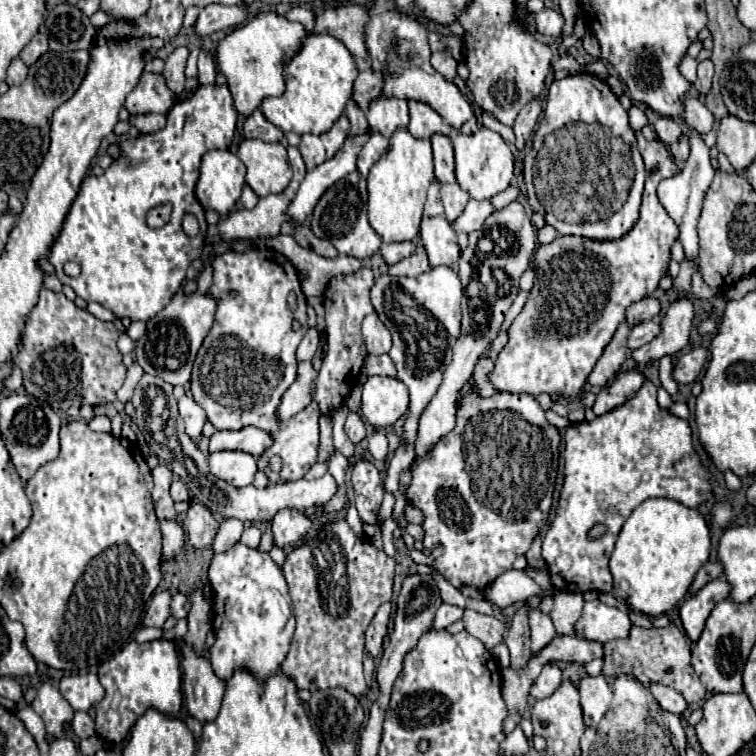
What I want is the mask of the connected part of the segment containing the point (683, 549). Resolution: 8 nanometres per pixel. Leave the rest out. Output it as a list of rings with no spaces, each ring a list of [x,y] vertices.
[[[646,499],[624,523],[610,557],[612,595],[648,617],[664,615],[684,599],[708,555],[710,531],[696,509],[688,509],[674,499]]]

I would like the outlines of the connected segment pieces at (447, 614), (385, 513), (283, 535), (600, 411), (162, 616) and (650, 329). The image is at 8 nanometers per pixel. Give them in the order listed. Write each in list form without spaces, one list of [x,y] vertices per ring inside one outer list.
[[[442,603],[442,607],[436,611],[436,617],[434,617],[432,629],[446,629],[446,627],[452,625],[454,621],[462,619],[462,615],[464,615],[464,609],[462,609],[462,607]]]
[[[386,491],[384,501],[380,505],[380,511],[378,511],[378,517],[376,517],[376,525],[382,525],[384,519],[388,519],[392,515],[392,509],[394,509],[394,495]]]
[[[284,509],[278,511],[272,519],[272,533],[274,533],[274,541],[278,547],[288,547],[288,545],[296,545],[296,541],[308,533],[308,529],[312,527],[310,519],[302,513],[302,511],[292,511],[292,509]]]
[[[628,371],[628,373],[618,373],[618,377],[606,385],[604,389],[600,389],[596,393],[596,401],[592,405],[592,411],[596,415],[604,415],[606,411],[622,405],[630,395],[634,395],[642,383],[644,383],[644,375],[638,371]]]
[[[160,591],[152,597],[148,611],[142,619],[144,627],[162,627],[164,625],[164,621],[170,617],[170,597],[172,597],[170,591]]]
[[[656,321],[638,323],[636,327],[630,329],[630,335],[628,335],[628,349],[630,349],[630,351],[640,349],[642,345],[650,343],[658,333],[660,333],[660,325],[658,325]]]

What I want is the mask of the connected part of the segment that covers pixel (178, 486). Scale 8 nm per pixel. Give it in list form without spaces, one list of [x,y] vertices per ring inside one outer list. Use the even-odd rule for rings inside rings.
[[[174,477],[172,481],[172,487],[170,487],[170,495],[174,501],[190,501],[190,495],[188,495],[188,487],[182,479]]]

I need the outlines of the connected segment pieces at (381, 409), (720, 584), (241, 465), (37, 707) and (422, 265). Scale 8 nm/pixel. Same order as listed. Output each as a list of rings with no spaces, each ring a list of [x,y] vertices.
[[[368,377],[362,385],[360,409],[372,427],[390,427],[408,409],[408,389],[392,377]]]
[[[718,577],[718,579],[710,581],[708,585],[704,585],[694,597],[690,597],[680,607],[684,631],[692,641],[698,641],[698,637],[704,629],[704,623],[706,623],[710,611],[714,609],[714,605],[728,597],[730,597],[730,583],[724,577]]]
[[[216,451],[208,457],[210,471],[236,487],[250,485],[256,475],[256,459],[244,451]]]
[[[44,683],[38,689],[36,699],[32,701],[32,709],[42,717],[46,731],[56,739],[64,737],[64,729],[74,717],[74,711],[72,707],[68,707],[68,701],[50,683]]]
[[[416,247],[416,251],[408,257],[408,259],[402,259],[400,263],[394,263],[390,267],[390,275],[408,275],[408,277],[418,277],[420,273],[425,273],[430,269],[428,265],[428,257],[426,257],[426,251],[424,247]]]

